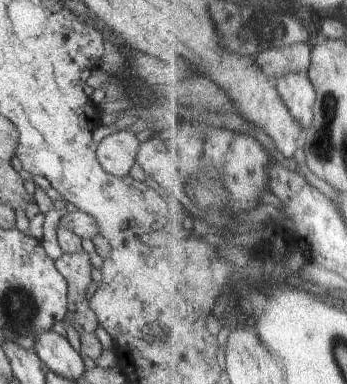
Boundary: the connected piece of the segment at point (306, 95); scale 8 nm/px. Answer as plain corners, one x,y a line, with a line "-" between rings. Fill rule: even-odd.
308,71
290,73
280,80
279,90
294,116
310,129
316,119
318,90

